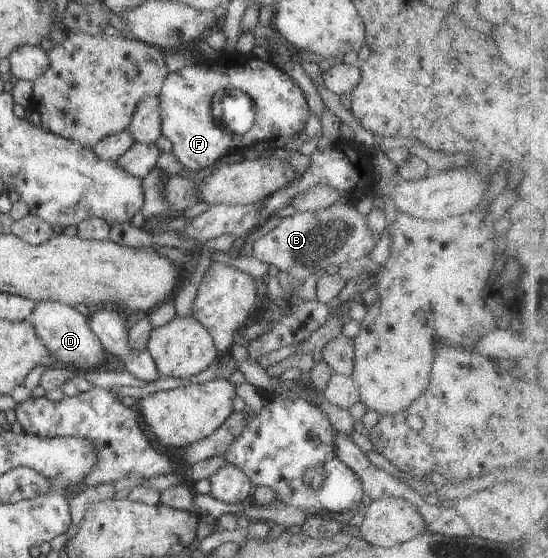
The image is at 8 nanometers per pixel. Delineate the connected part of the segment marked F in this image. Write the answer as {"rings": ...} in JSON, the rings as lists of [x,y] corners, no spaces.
{"rings":[[[226,54],[214,59],[206,58],[182,66],[180,70],[169,71],[164,79],[160,94],[161,134],[172,142],[173,155],[184,169],[198,171],[212,166],[217,160],[235,153],[244,153],[256,142],[271,142],[284,136],[292,141],[295,134],[302,132],[310,118],[309,106],[297,82],[281,67],[270,60],[244,55]]]}

